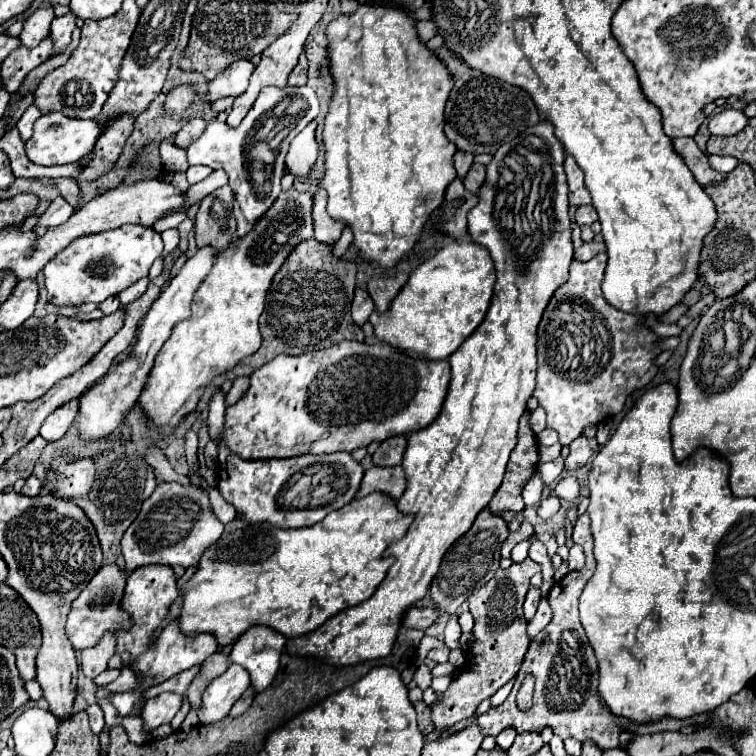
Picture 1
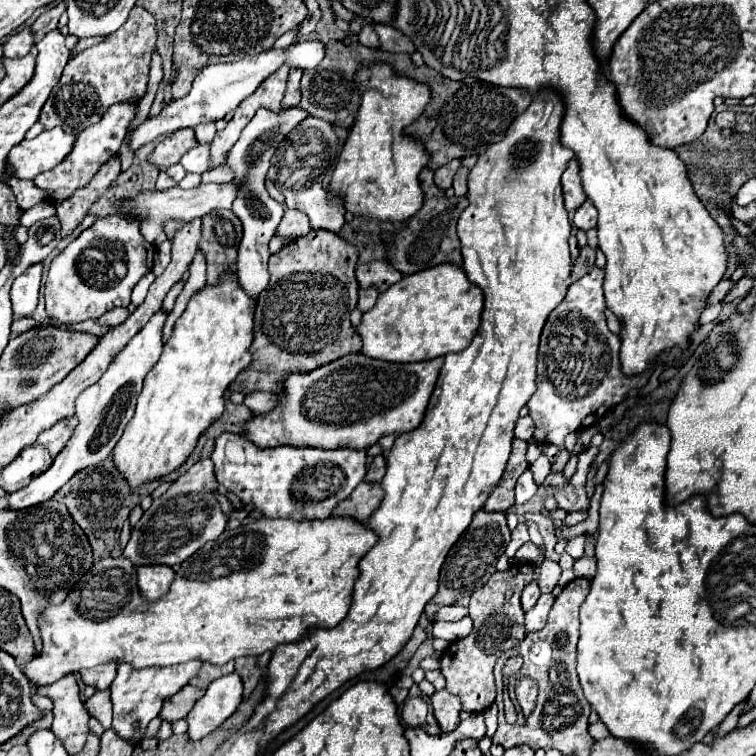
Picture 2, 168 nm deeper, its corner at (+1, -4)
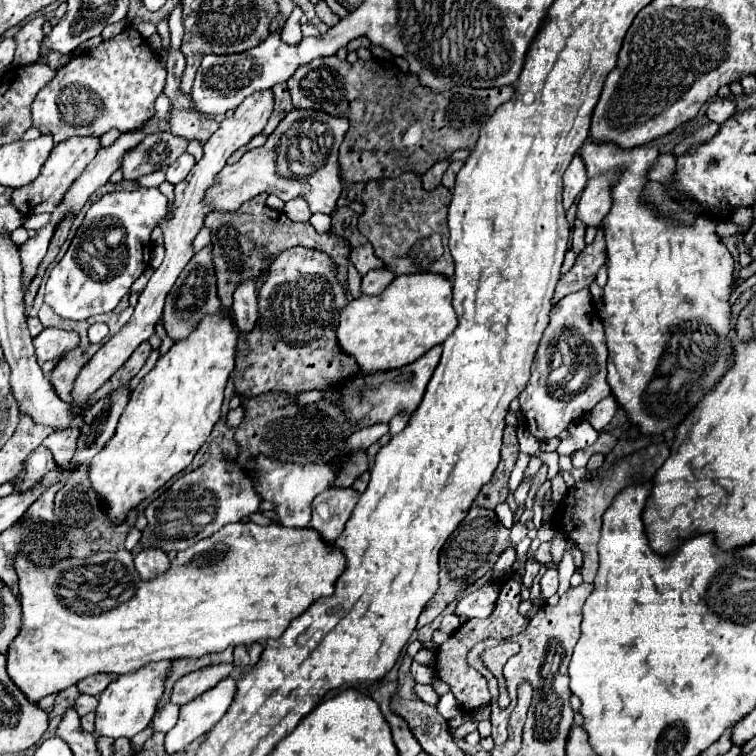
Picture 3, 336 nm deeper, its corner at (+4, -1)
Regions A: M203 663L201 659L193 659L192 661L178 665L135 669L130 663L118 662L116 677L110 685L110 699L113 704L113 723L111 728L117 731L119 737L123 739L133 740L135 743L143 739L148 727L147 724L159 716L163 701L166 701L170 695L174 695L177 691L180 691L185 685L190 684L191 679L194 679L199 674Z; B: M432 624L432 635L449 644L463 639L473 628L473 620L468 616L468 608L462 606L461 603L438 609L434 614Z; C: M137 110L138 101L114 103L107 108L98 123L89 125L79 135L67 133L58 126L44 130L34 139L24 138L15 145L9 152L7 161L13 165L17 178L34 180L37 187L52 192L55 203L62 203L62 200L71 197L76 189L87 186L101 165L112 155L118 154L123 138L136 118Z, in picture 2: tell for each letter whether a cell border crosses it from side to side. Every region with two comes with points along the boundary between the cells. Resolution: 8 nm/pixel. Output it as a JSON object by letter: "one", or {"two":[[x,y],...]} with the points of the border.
{"A":"one","B":{"two":[[467,616],[465,615],[451,621],[434,620]]},"C":{"two":[[78,135],[70,153],[48,170],[40,172],[34,179]]}}

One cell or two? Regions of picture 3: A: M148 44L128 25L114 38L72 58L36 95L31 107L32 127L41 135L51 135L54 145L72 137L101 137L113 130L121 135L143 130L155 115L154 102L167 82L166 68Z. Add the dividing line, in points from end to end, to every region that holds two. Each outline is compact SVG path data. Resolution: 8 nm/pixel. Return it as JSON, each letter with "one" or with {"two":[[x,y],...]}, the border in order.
{"A":"one"}

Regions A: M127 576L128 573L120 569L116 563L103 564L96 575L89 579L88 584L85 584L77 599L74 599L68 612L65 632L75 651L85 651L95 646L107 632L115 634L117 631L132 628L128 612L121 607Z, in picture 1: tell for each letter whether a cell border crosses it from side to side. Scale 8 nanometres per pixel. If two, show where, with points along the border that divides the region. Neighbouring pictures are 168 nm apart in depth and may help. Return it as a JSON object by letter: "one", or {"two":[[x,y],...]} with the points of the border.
{"A":"one"}

